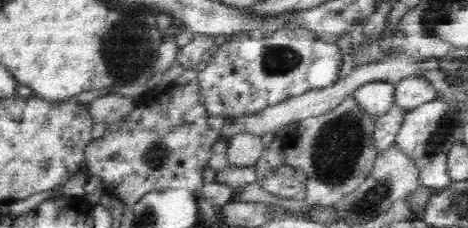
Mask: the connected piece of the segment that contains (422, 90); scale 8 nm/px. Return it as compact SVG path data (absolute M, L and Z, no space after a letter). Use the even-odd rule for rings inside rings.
M405 75L395 81L391 103L410 109L423 101L430 100L434 92L434 86L422 75L418 77Z

